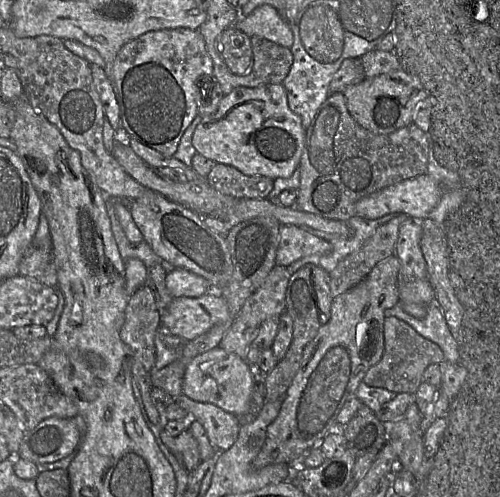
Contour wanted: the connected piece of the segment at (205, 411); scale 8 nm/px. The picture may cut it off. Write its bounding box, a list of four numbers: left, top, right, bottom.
[172,394,239,451]

